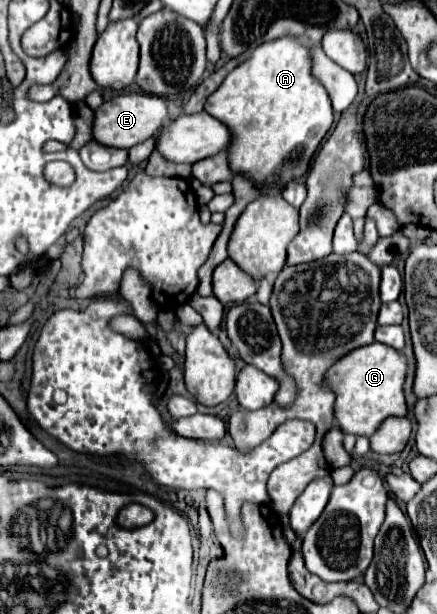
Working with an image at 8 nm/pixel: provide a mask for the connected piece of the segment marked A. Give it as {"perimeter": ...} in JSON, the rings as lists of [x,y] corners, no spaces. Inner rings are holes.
{"perimeter":[[[282,36],[258,46],[250,58],[242,60],[224,78],[220,88],[210,94],[204,110],[230,126],[234,136],[228,152],[230,166],[234,172],[244,172],[248,178],[252,178],[262,188],[262,194],[278,194],[290,180],[300,178],[308,170],[314,152],[334,120],[328,92],[312,74],[312,46],[296,36]]]}

